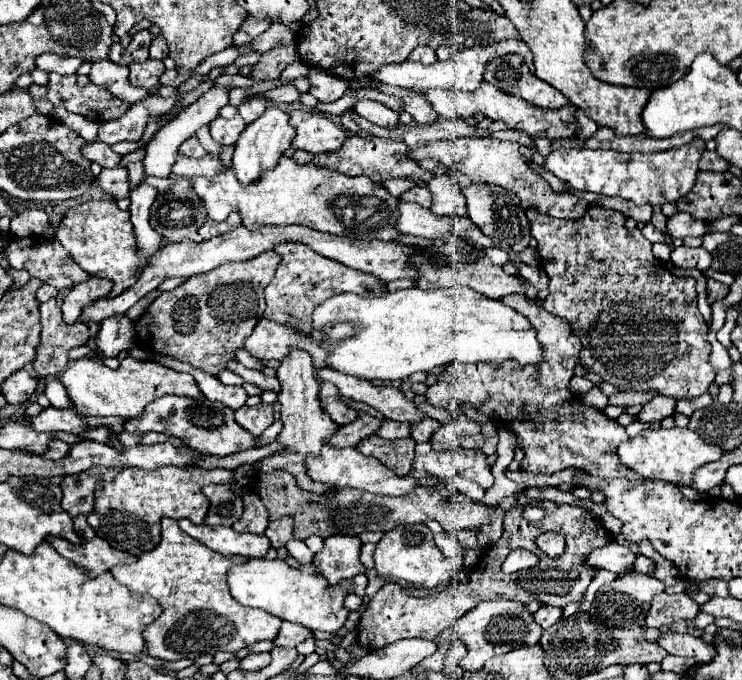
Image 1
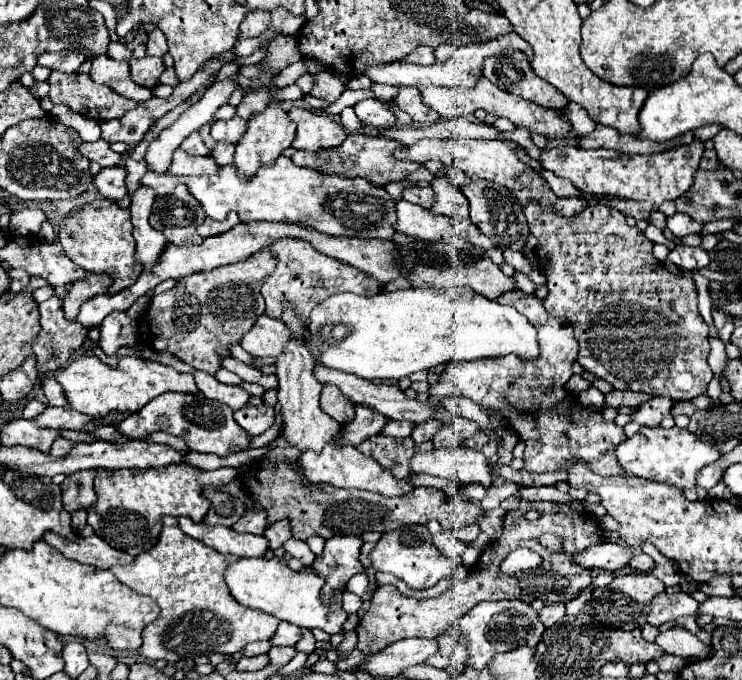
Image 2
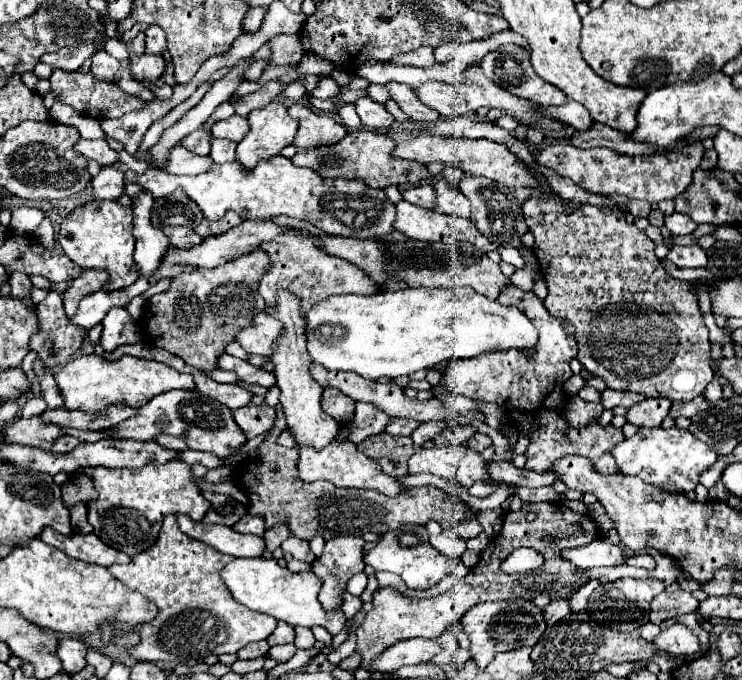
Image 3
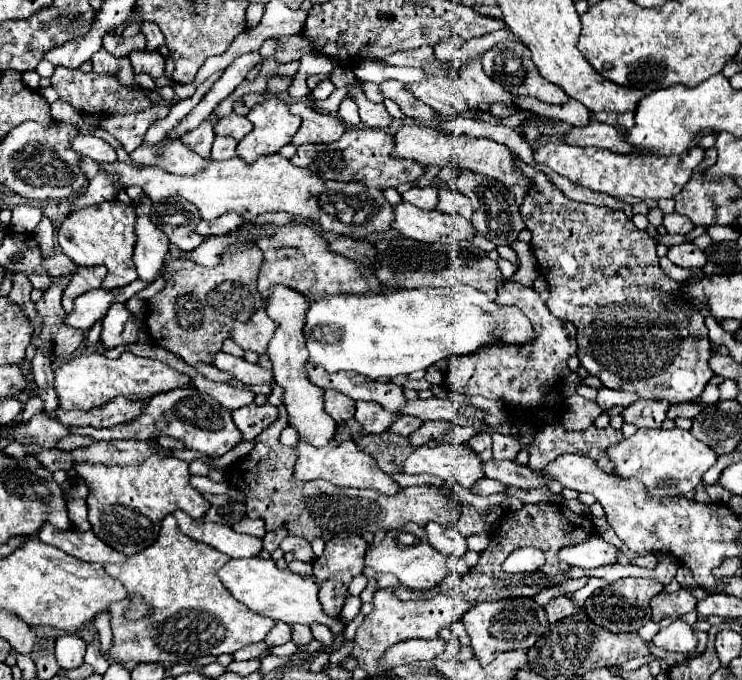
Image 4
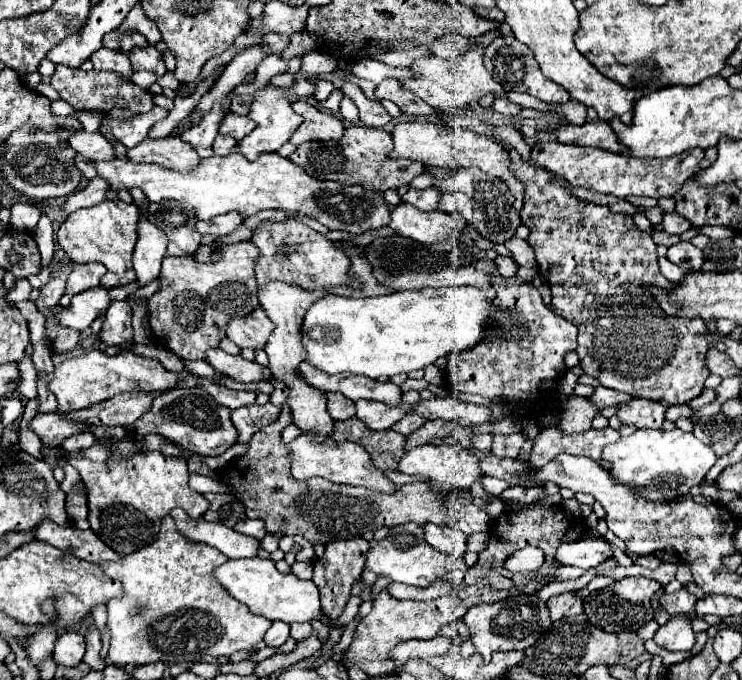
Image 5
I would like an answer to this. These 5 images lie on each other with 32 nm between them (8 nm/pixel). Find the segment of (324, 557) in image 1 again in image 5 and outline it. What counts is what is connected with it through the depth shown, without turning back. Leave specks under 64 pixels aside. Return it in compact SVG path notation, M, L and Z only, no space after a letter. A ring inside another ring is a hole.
M350 538L350 540L336 540L332 544L326 546L326 552L322 558L314 560L314 574L312 574L312 582L318 586L320 590L320 604L322 610L328 618L338 618L346 606L346 602L352 596L352 586L354 582L360 578L364 564L366 564L366 552L368 552L370 544L364 538Z

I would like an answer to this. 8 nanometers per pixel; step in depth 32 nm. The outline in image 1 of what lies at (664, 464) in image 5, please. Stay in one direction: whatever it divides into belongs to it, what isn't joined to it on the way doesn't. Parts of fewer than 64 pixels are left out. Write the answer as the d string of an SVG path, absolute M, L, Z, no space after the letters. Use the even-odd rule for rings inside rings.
M674 426L670 430L658 428L658 430L640 432L638 436L630 438L618 446L618 456L626 468L634 470L642 478L662 480L662 482L670 482L670 484L678 484L678 486L690 486L694 472L702 464L718 460L722 456L722 450L716 448L714 444L700 440L700 436L696 436L696 432Z

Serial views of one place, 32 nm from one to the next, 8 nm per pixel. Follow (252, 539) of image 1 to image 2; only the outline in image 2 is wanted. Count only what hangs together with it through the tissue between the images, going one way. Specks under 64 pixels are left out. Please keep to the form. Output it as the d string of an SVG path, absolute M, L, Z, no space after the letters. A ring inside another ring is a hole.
M186 516L178 518L180 530L190 538L204 542L206 546L214 548L220 554L232 554L240 558L264 556L268 550L268 540L256 534L238 534L226 526L208 526L204 522L192 522Z

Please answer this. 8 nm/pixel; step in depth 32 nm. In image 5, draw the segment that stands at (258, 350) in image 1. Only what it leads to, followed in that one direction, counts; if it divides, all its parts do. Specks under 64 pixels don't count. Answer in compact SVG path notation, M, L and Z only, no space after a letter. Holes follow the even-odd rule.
M258 306L242 318L232 318L226 328L226 336L240 348L264 348L274 324L266 312Z

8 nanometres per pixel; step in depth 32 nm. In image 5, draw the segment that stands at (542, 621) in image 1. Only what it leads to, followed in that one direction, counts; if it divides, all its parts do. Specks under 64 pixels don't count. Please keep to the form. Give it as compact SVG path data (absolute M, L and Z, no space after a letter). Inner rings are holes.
M570 590L570 592L562 592L558 596L552 596L548 600L548 608L550 608L550 616L552 620L560 620L560 618L570 618L576 614L582 614L582 598L578 596L580 590Z

